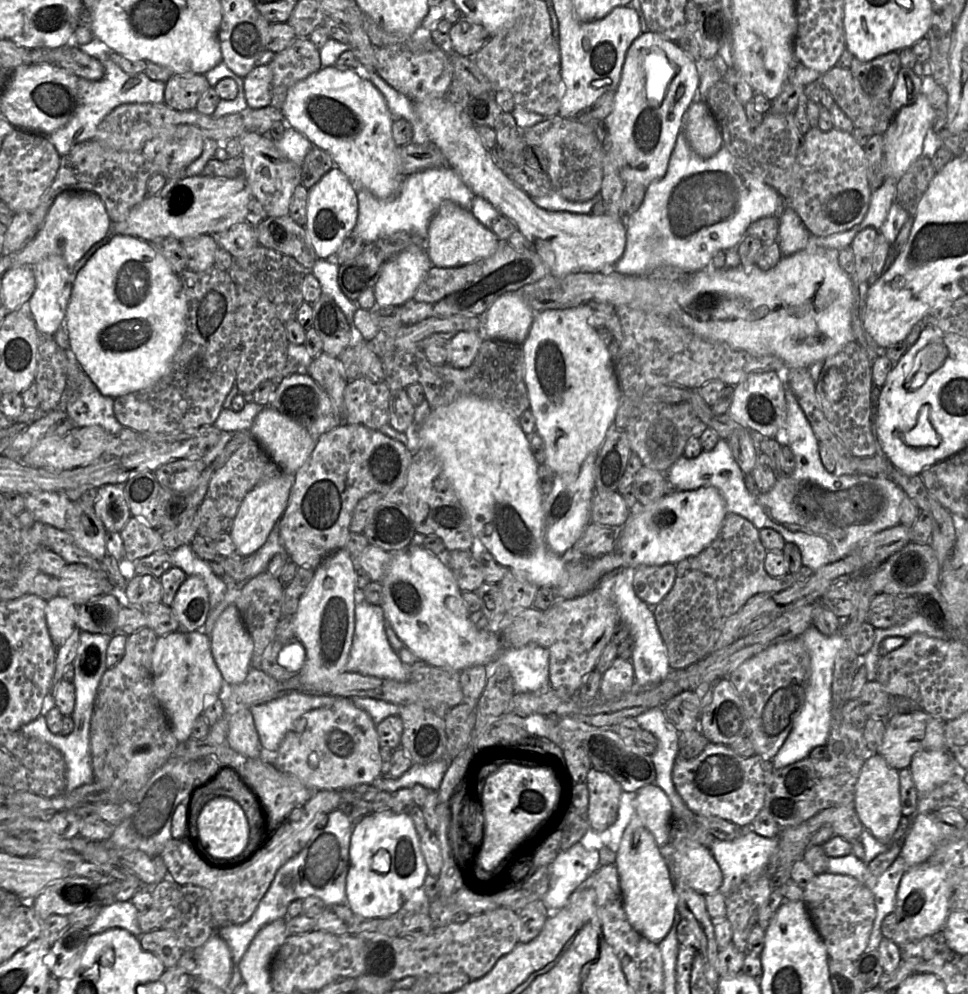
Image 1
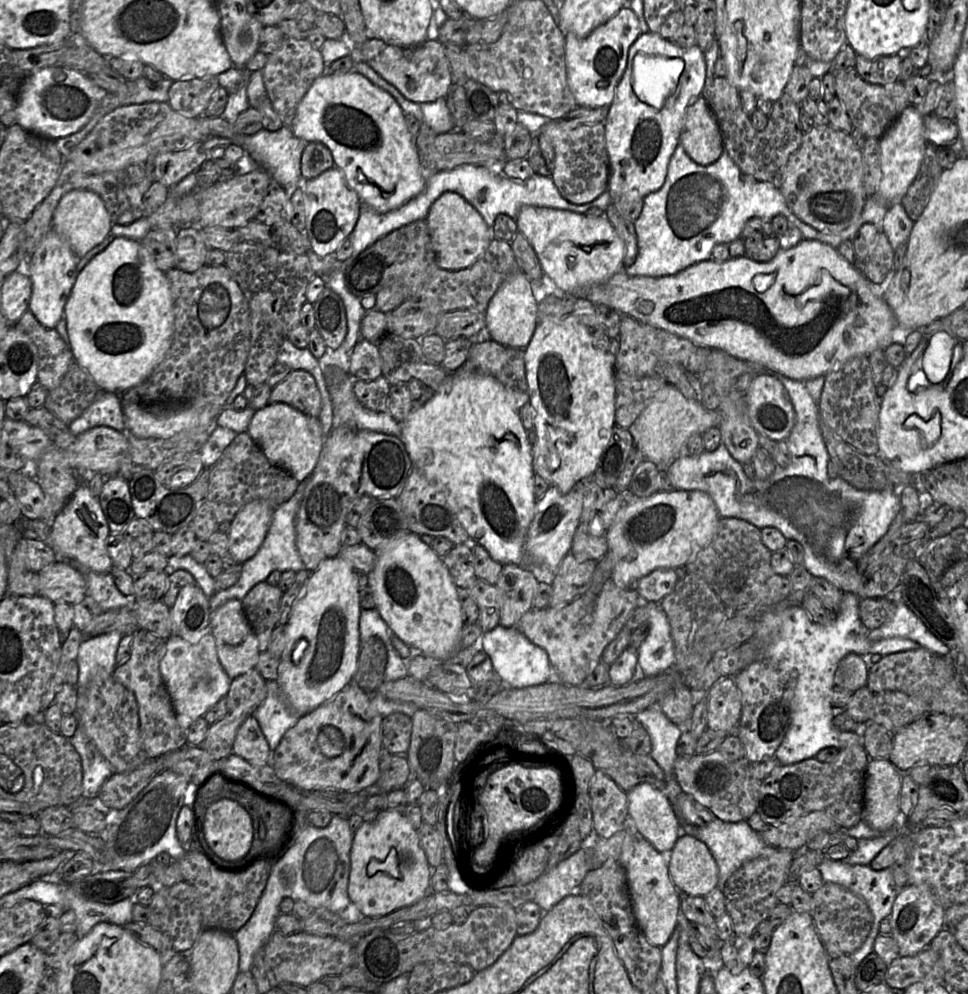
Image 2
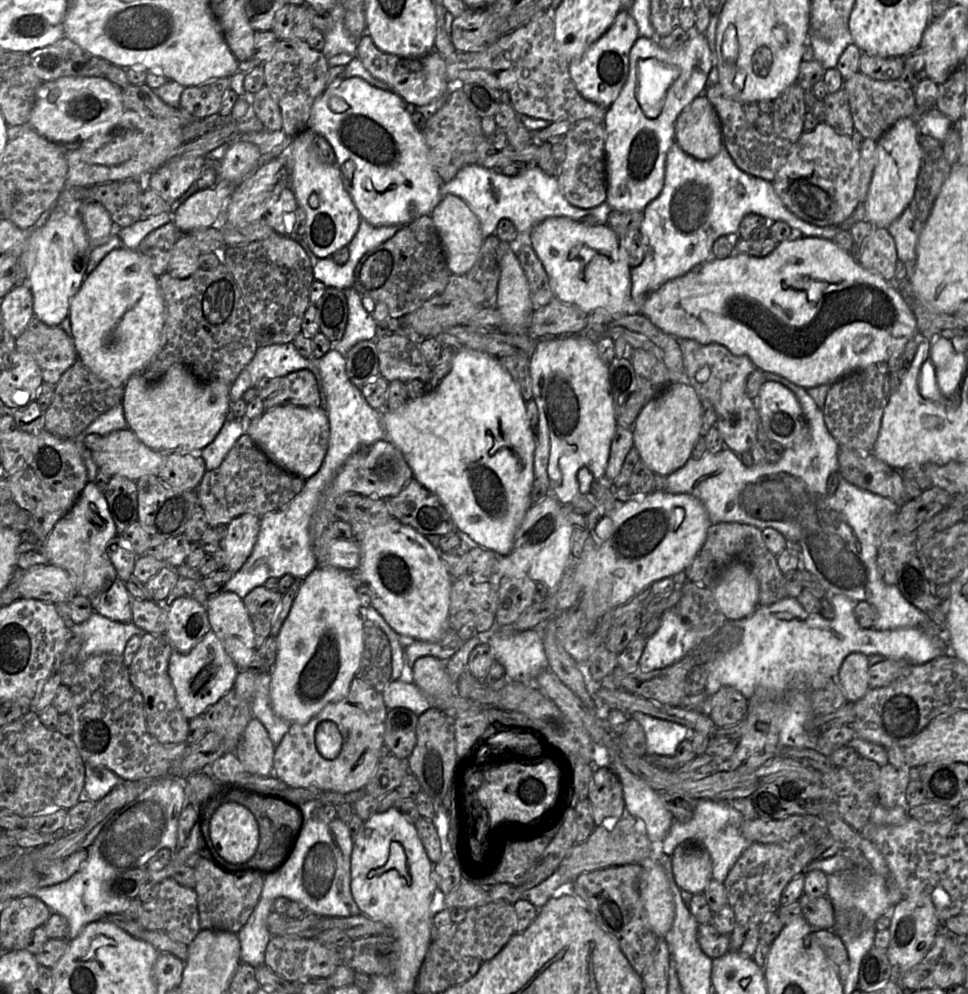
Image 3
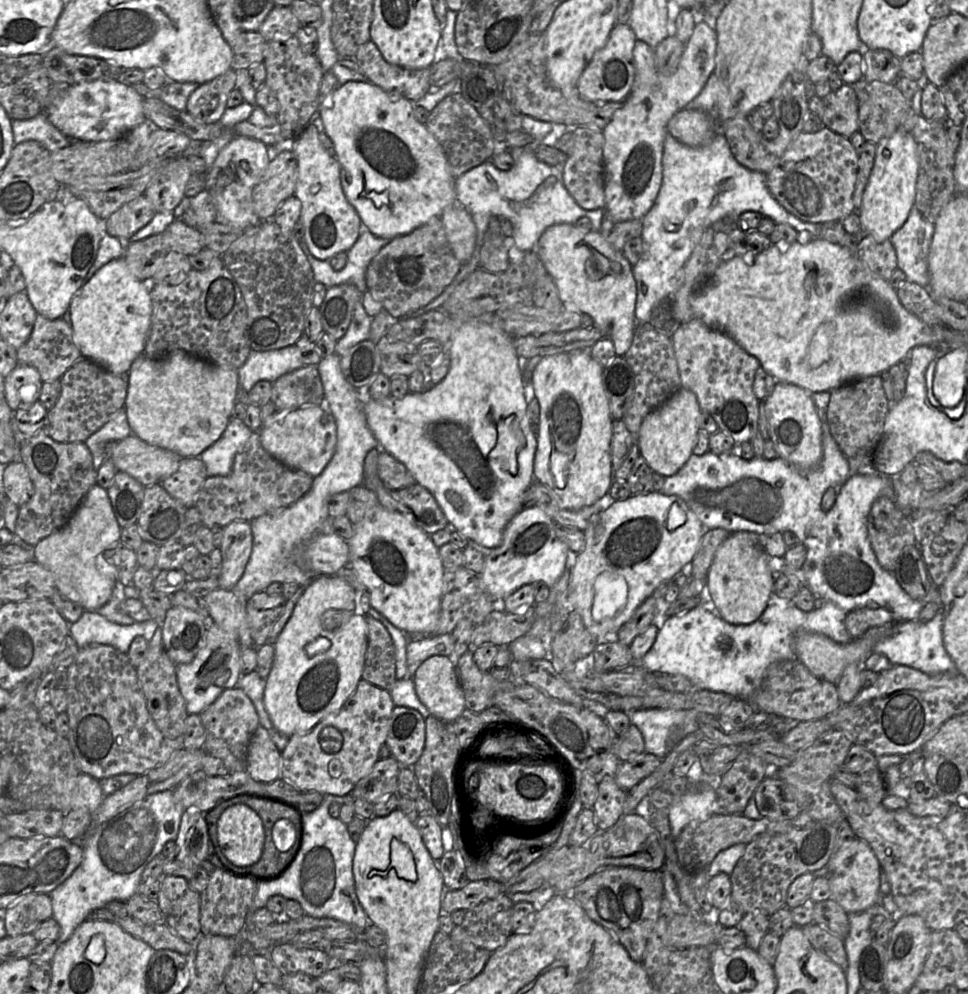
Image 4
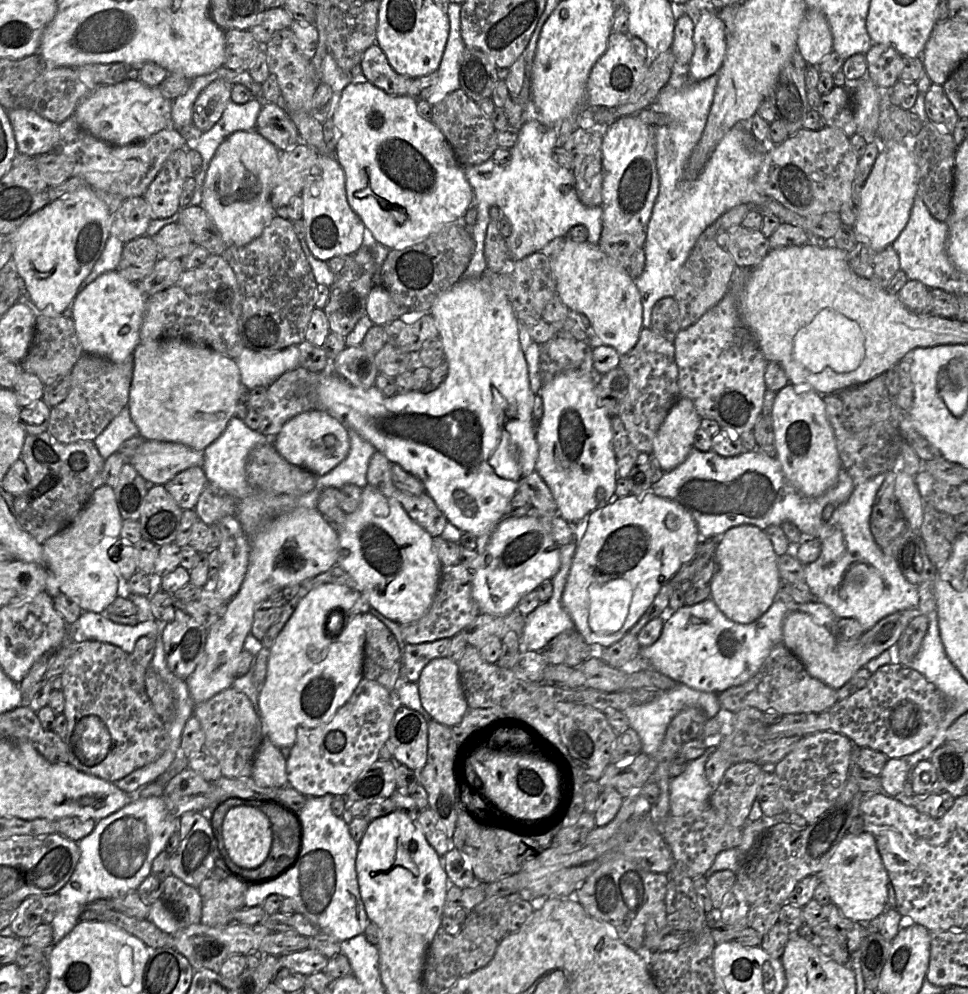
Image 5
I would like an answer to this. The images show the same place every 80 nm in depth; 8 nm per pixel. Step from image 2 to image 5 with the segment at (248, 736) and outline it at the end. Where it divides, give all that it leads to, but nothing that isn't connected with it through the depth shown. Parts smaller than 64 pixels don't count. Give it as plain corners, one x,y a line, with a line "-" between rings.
264,736
254,759
252,778
261,786
284,787
288,785
286,763
280,748

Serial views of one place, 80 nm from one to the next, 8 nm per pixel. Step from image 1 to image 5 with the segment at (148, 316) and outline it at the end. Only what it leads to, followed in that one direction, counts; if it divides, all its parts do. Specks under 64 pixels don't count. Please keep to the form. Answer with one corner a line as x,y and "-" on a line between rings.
117,271
101,274
77,293
71,304
72,320
83,351
115,363
132,356
140,342
145,297
137,283
127,281

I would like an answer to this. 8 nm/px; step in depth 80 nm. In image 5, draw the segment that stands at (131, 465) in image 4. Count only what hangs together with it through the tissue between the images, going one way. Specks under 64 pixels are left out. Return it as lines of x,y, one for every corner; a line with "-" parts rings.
145,440
127,461
151,485
164,485
193,466
203,467
203,451
181,443

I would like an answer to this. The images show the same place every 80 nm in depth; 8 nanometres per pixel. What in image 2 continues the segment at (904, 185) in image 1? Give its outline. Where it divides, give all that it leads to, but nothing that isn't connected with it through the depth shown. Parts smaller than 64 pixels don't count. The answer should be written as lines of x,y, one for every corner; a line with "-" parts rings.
926,143
924,159
917,176
900,201
908,217
914,222
923,214
944,171
938,162
937,152
935,145

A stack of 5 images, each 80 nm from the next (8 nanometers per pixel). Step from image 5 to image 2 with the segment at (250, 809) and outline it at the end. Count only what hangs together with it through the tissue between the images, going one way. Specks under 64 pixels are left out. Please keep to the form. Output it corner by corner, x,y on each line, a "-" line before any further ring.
223,798
206,810
202,824
209,848
228,862
248,856
253,842
253,821
247,810
238,802

